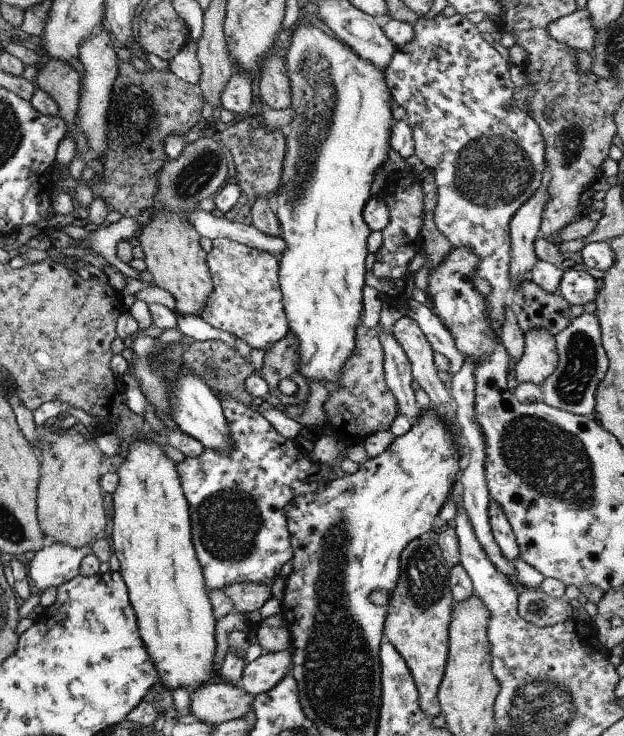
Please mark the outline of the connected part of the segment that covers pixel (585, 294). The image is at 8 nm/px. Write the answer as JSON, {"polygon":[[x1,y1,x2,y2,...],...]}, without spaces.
{"polygon":[[576,267,563,273,558,292,570,305,584,305,595,300,598,290,596,279,582,268]]}

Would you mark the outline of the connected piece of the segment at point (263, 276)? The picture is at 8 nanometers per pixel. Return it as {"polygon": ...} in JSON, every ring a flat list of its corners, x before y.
{"polygon":[[224,237,213,240,212,250,207,254,207,263,213,289,199,312,204,322,242,338,250,348,261,348,265,351,268,346,286,336,289,324,283,307,283,294,279,285,279,259,276,256]]}

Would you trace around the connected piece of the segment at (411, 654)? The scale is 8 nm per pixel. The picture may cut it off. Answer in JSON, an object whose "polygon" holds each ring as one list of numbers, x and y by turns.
{"polygon":[[435,534,411,540,401,552,399,578,386,605,383,628,384,640,392,643,409,666,425,715,433,717,441,712,437,694,448,660,449,624,454,601,450,578,451,565,444,558]]}

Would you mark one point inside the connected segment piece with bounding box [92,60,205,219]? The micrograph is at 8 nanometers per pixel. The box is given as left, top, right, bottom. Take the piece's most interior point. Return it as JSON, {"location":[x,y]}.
{"location":[145,107]}

